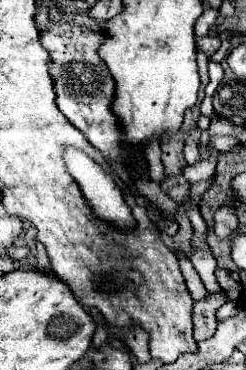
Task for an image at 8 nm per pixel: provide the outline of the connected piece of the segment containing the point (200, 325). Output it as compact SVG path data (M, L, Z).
M209 294L207 300L193 304L193 324L195 324L195 340L197 342L203 342L215 334L215 328L217 328L215 312L225 302L227 302L225 294L219 294L219 296Z

